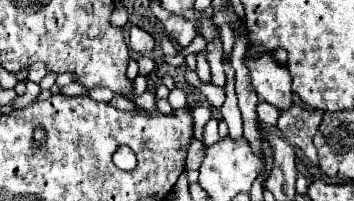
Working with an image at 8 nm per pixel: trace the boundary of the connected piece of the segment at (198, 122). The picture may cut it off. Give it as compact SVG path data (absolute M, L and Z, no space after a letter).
M195 106L193 108L193 136L199 140L201 138L201 128L203 128L203 122L207 122L207 118L211 118L211 112L209 108L205 106Z

